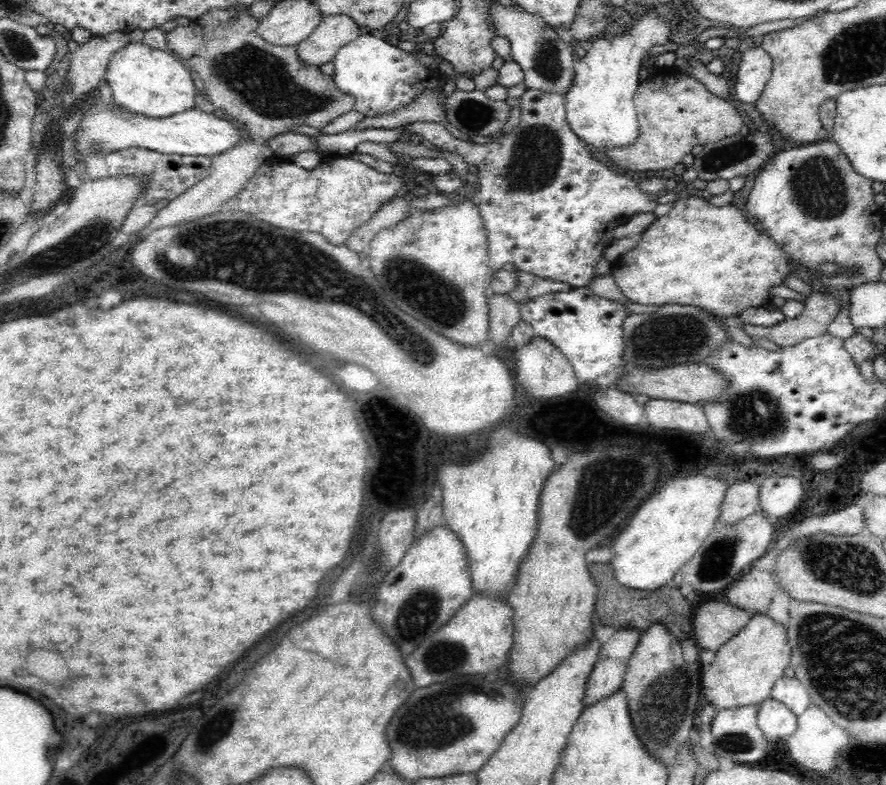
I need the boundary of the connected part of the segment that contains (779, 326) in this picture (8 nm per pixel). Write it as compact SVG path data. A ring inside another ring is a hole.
M810 293L802 298L804 312L795 319L782 319L771 326L742 323L742 332L754 341L767 340L782 349L796 346L800 341L828 333L828 326L835 317L840 301L838 297Z

